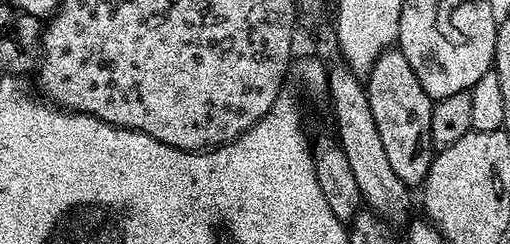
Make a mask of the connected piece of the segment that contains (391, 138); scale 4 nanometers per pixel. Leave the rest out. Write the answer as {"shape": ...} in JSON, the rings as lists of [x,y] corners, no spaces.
{"shape":[[[389,49],[376,58],[366,73],[366,86],[370,113],[374,113],[374,126],[378,128],[382,146],[398,181],[420,185],[432,164],[434,148],[430,137],[430,113],[434,100],[422,89],[422,81],[410,69],[399,49]]]}

